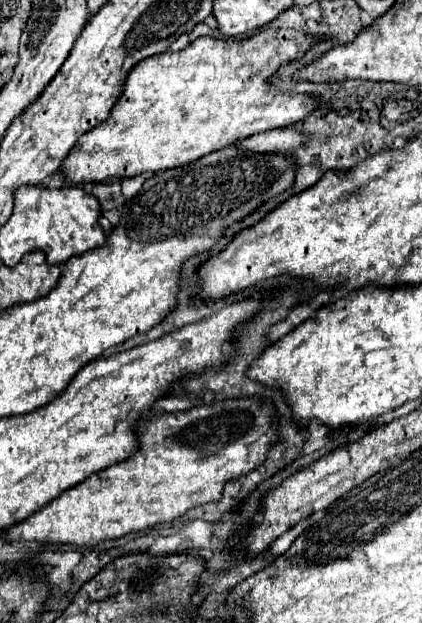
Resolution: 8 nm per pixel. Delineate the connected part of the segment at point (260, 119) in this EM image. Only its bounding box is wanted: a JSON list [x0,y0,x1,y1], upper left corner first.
[63,27,327,185]

